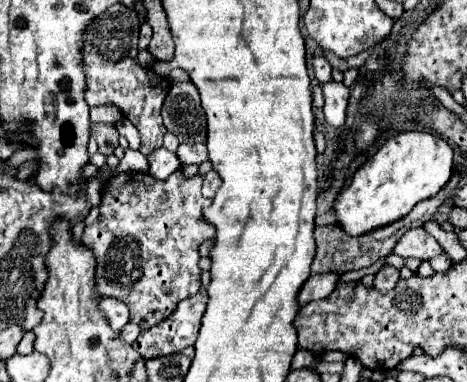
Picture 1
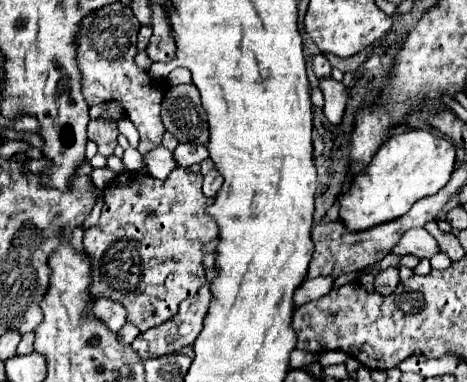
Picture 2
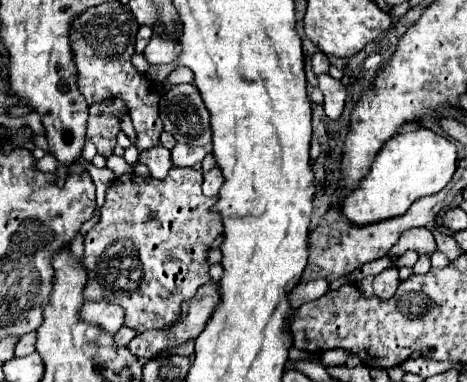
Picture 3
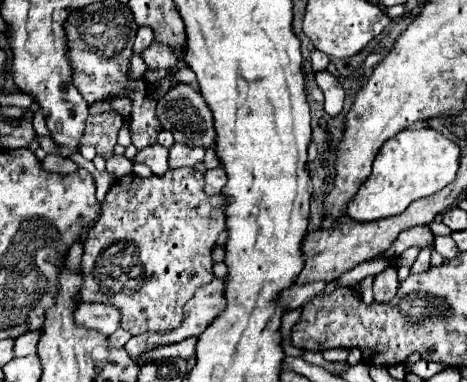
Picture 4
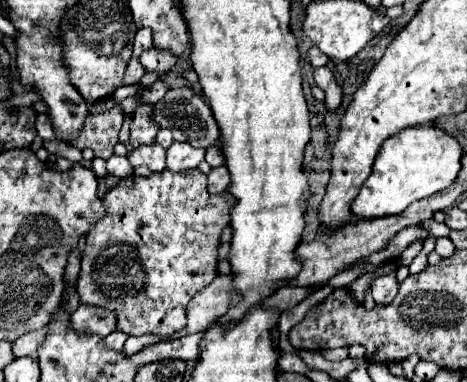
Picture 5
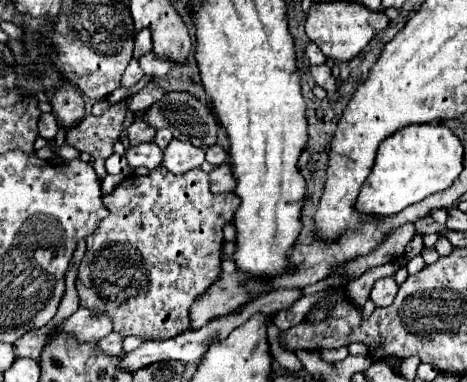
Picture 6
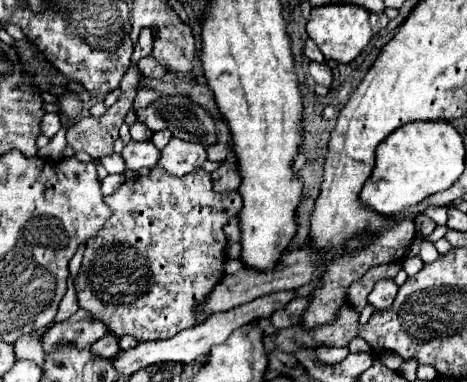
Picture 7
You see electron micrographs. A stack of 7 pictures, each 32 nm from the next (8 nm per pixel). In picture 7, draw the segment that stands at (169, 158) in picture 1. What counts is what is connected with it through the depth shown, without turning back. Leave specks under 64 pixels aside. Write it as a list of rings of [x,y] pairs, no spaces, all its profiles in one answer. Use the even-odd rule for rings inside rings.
[[[128,142],[124,146],[122,158],[126,160],[128,170],[138,172],[140,168],[154,168],[160,160],[160,150],[152,142]]]

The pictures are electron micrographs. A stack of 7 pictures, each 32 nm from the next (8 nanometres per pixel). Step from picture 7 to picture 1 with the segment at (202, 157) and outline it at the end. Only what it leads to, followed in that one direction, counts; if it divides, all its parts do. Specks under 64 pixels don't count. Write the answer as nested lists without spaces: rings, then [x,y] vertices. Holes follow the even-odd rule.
[[[180,144],[176,154],[180,156],[180,162],[182,164],[196,164],[200,166],[202,162],[208,160],[208,154],[206,154],[206,146],[204,144],[196,144],[196,146],[190,146],[190,144]]]

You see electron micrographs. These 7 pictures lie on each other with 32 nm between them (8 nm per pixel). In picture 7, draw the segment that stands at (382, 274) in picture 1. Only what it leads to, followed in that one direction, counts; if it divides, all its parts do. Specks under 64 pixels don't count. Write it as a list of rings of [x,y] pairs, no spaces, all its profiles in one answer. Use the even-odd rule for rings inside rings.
[[[386,278],[386,280],[378,280],[374,284],[374,290],[368,296],[368,302],[376,308],[376,310],[384,310],[390,308],[394,302],[394,296],[398,292],[398,286],[394,284],[394,280]]]

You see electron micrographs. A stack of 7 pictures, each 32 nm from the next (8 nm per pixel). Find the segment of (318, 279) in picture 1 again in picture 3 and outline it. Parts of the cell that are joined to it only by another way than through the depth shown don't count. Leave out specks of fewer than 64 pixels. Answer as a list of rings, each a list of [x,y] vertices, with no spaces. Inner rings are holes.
[[[310,280],[310,282],[300,282],[292,292],[290,292],[290,306],[296,310],[302,304],[316,300],[328,292],[330,282],[328,280]]]

